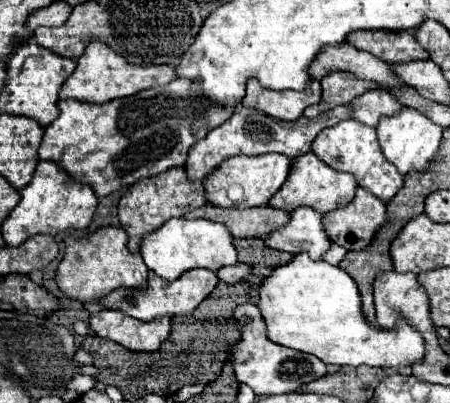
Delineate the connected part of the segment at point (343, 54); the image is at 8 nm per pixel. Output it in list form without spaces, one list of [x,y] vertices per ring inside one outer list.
[[[348,43],[338,45],[338,47],[328,45],[310,63],[310,75],[314,79],[322,79],[324,75],[328,75],[332,71],[348,71],[348,73],[354,73],[356,77],[376,81],[380,85],[402,83],[400,77],[390,71],[388,63],[384,63],[378,57],[374,57],[366,51],[360,51]]]

